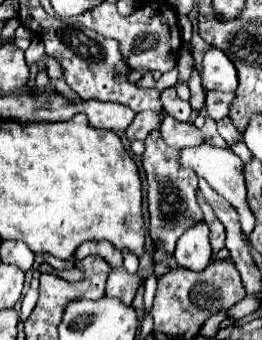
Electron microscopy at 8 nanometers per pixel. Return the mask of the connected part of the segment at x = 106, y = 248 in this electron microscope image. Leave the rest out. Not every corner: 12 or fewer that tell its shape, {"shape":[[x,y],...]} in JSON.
{"shape":[[86,241],[74,257],[100,255],[110,267],[122,265],[122,253],[108,241]]}

